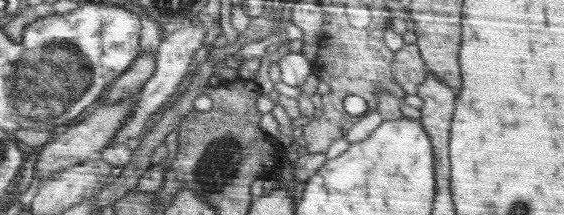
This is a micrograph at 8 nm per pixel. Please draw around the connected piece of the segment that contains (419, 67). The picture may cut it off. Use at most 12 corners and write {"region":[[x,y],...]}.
{"region":[[404,44],[392,63],[394,80],[414,95],[428,77],[417,44]]}

